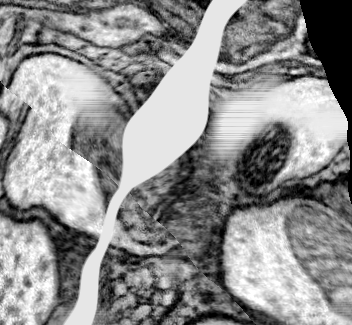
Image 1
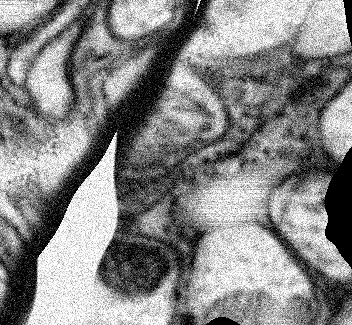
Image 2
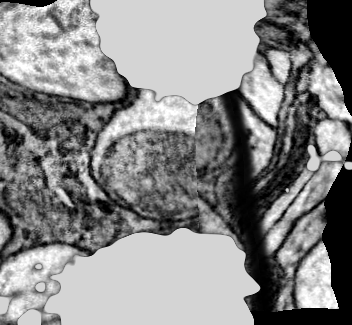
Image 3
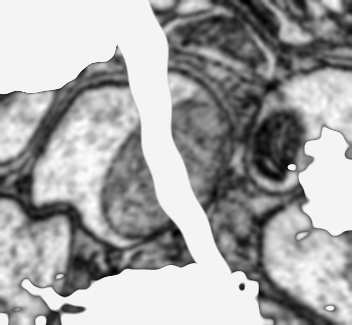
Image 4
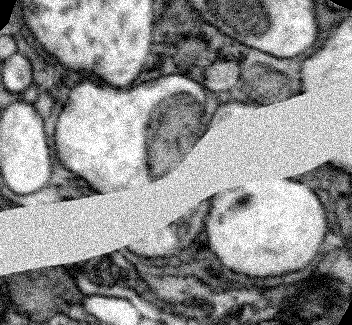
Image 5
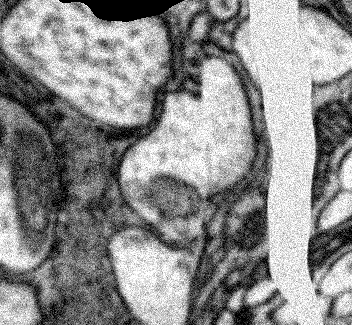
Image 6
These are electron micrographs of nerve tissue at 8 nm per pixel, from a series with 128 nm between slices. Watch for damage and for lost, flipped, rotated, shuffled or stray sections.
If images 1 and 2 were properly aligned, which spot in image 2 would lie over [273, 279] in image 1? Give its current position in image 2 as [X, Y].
[245, 256]

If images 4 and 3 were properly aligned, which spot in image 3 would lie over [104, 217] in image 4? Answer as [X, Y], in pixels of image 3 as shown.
[122, 134]

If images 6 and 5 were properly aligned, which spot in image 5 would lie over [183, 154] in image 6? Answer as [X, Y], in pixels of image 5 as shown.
[133, 123]

